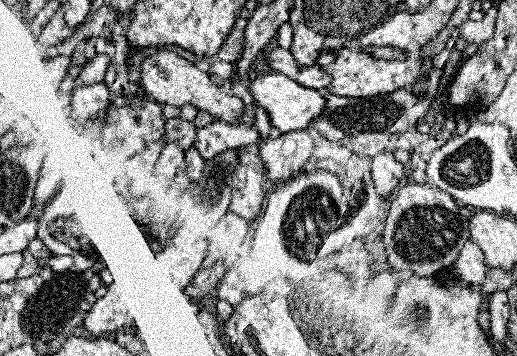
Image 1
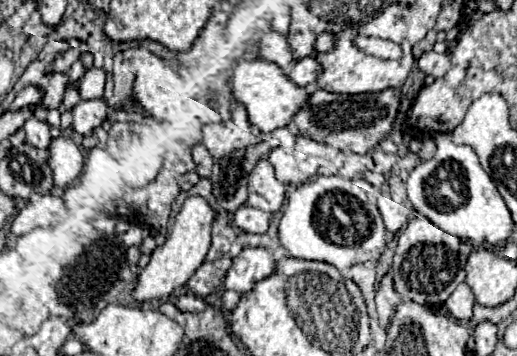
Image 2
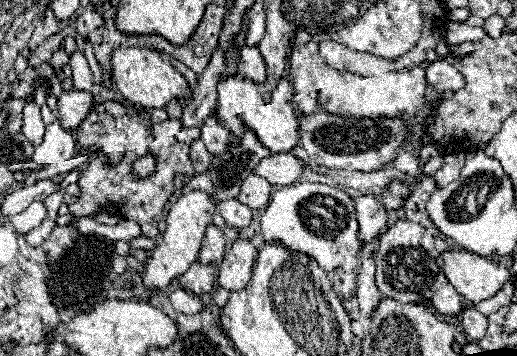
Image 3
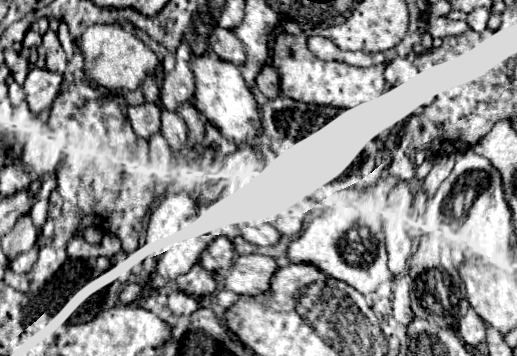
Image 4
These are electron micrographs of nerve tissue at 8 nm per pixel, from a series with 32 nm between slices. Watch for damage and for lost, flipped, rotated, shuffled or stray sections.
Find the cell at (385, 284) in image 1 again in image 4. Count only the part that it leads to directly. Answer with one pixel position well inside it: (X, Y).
(403, 313)

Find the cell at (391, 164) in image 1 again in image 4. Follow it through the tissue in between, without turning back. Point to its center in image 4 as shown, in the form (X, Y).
(399, 247)

